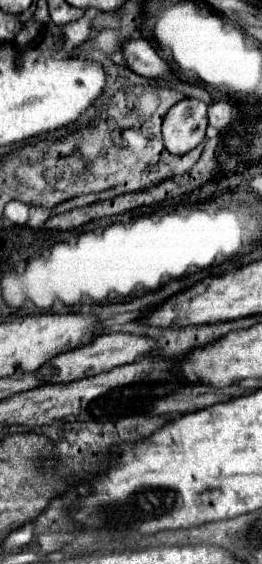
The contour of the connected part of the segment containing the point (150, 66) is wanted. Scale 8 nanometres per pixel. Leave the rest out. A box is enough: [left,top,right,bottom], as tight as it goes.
[123,37,169,79]

